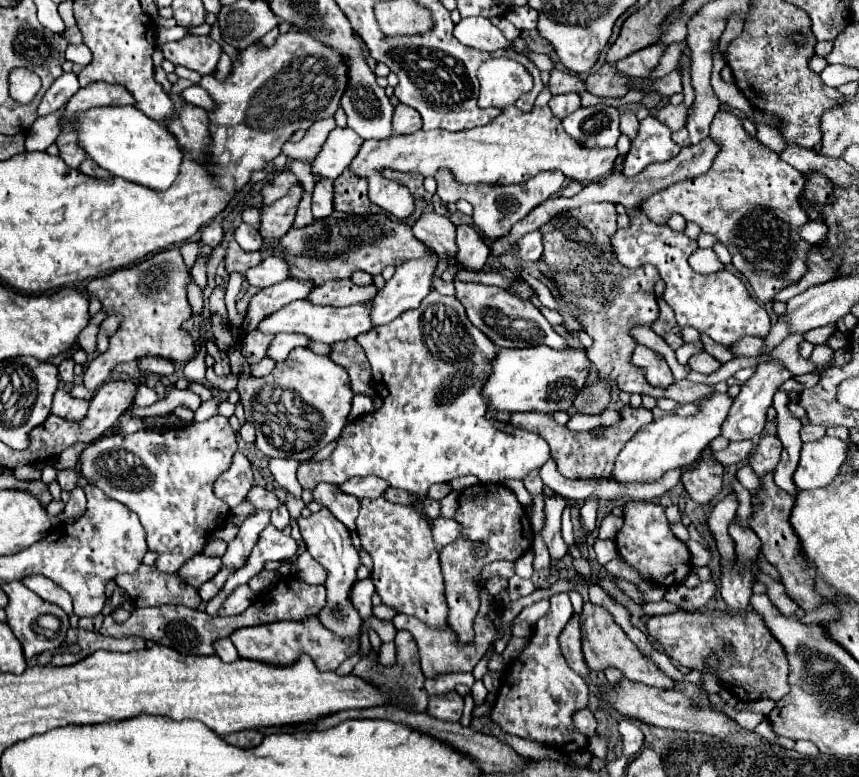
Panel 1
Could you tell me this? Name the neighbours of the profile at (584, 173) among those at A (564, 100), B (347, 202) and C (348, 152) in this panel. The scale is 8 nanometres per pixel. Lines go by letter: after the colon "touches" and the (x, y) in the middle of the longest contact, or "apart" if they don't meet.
A: touches (553, 112)
B: touches (359, 175)
C: touches (357, 154)

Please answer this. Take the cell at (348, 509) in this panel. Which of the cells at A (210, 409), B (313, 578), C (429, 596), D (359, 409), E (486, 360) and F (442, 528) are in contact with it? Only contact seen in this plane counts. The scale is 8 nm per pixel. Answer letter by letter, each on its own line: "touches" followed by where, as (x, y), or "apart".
A: apart
B: apart
C: touches (357, 514)
D: apart
E: touches (326, 482)
F: apart

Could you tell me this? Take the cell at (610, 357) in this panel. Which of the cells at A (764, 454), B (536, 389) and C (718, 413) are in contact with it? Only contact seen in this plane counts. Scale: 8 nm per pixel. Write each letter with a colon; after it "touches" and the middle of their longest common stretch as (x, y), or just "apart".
A: apart
B: touches (577, 394)
C: touches (705, 396)

